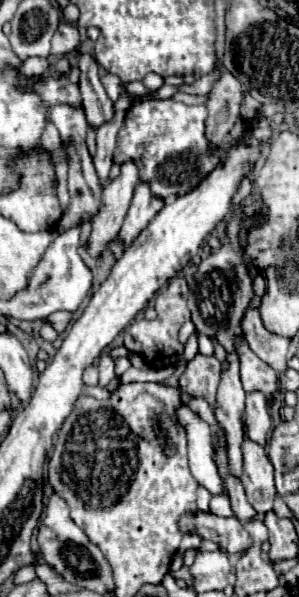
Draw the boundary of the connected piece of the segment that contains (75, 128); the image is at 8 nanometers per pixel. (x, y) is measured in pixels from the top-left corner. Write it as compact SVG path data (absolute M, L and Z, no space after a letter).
M54 106L50 108L50 122L60 130L60 138L64 142L66 154L68 154L68 190L70 190L70 206L68 206L68 214L62 216L58 230L64 232L72 226L78 226L84 220L90 220L98 210L100 210L100 196L102 196L102 182L96 176L94 164L92 164L92 156L88 152L86 146L86 118L84 118L84 110L82 108L72 108L72 106Z

